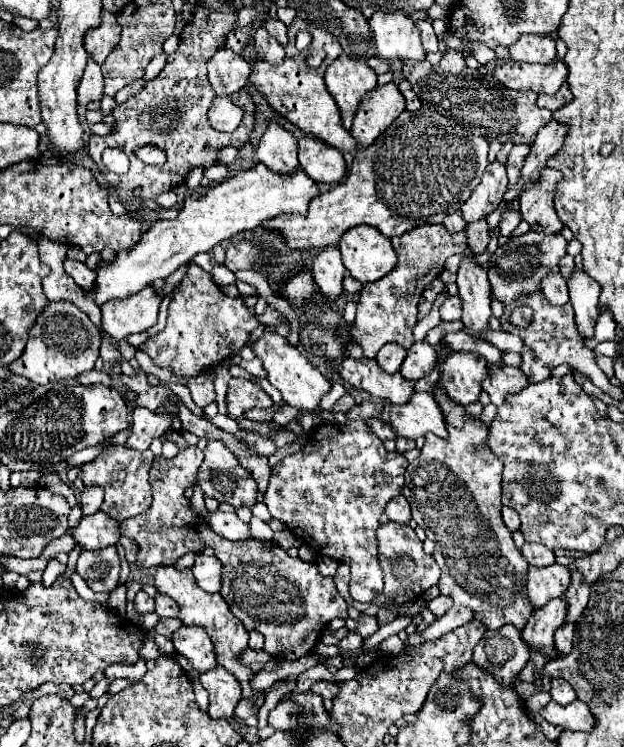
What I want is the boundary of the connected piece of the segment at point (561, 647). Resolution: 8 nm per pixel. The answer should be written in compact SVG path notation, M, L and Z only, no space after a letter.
M562 625L556 629L556 649L562 655L568 655L572 651L572 635L574 635L574 625Z

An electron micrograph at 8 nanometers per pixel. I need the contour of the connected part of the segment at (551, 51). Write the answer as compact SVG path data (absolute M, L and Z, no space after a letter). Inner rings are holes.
M522 35L520 41L510 47L510 55L514 57L514 61L548 65L556 59L556 43L552 41L552 37Z

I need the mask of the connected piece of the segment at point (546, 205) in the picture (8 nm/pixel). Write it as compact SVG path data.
M544 167L540 171L540 183L522 193L520 197L522 219L530 225L532 231L558 233L564 227L554 211L554 189L560 179L562 173Z

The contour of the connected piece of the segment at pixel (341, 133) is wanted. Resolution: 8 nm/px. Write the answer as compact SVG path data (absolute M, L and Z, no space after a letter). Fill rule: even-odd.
M296 17L294 23L288 27L288 45L284 47L284 51L286 51L286 57L284 57L282 65L270 65L264 59L254 57L252 63L250 63L250 77L248 77L250 85L258 91L258 95L262 95L268 101L268 105L276 113L280 113L284 119L288 119L294 127L302 129L306 135L312 135L312 137L320 139L322 143L326 143L330 147L336 147L342 153L354 151L356 149L356 141L350 135L350 131L342 129L342 121L338 121L338 109L334 109L334 101L330 101L330 95L326 93L326 85L322 81L326 67L342 53L342 47L338 43L338 39L332 33L328 33L324 29L318 29L318 27L312 27L304 19ZM302 29L308 29L314 39L312 39L308 49L298 51L294 47L294 35L298 31L302 31ZM312 49L324 49L326 51L326 59L324 59L322 67L318 67L318 69L310 69L304 63L306 55Z

